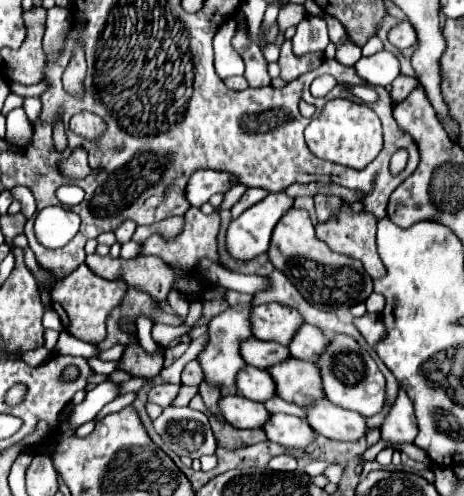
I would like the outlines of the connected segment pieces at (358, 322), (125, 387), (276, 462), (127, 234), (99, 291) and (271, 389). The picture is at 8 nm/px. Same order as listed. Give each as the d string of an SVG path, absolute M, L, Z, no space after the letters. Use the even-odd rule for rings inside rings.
M365 314L361 318L355 318L353 324L361 332L361 336L365 338L365 342L369 346L375 346L385 336L385 328L383 328L379 314Z
M132 377L130 380L120 383L121 384L120 395L137 391L146 383L147 379L144 377Z
M281 454L269 460L271 470L281 470L281 472L293 472L297 468L297 460L291 454Z
M125 220L125 222L115 230L117 242L129 242L131 236L133 236L133 232L135 232L135 222L132 220Z
M81 264L73 274L69 274L65 280L59 280L51 288L51 306L61 316L63 328L85 342L99 342L105 336L107 316L111 314L111 308L119 306L119 300L123 300L127 292L127 284L119 284L113 280L103 280L97 274L91 274L91 270Z
M245 366L237 374L237 390L249 400L267 402L271 396L275 396L275 382L271 380L271 374L267 370Z

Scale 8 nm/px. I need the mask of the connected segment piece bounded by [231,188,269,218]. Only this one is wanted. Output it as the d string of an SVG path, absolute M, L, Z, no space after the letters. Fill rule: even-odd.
M249 188L245 194L243 194L243 198L231 208L231 214L233 214L233 218L239 218L239 214L241 212L245 212L249 206L253 206L255 202L259 202L263 196L267 196L269 192L267 190L261 190L261 188Z

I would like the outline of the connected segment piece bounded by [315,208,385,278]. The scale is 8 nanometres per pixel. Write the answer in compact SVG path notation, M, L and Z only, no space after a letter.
M343 208L335 220L315 226L319 240L339 254L361 260L371 278L383 278L385 266L375 248L375 230L375 216L367 216L367 212L353 214L349 208Z

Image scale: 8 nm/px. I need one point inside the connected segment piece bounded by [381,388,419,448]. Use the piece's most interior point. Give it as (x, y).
(400, 427)

